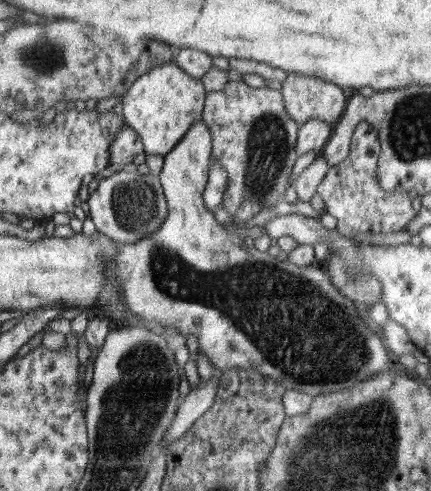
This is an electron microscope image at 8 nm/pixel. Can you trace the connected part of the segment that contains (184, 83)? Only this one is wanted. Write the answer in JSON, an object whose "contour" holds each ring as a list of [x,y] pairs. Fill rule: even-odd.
{"contour":[[[169,60],[167,64],[155,66],[149,72],[145,72],[135,82],[135,86],[127,90],[121,104],[121,116],[125,126],[129,126],[131,130],[135,130],[135,134],[139,134],[145,156],[165,158],[195,122],[203,122],[201,118],[203,100],[205,100],[203,82],[195,80],[173,60]]]}

